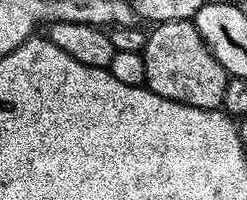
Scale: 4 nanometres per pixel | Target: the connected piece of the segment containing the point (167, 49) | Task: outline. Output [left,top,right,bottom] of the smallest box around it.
[141,21,227,110]

